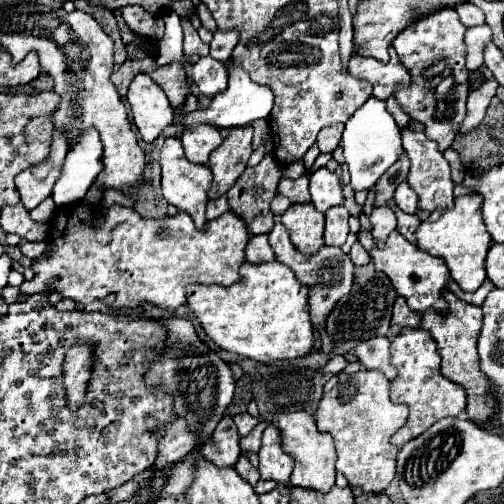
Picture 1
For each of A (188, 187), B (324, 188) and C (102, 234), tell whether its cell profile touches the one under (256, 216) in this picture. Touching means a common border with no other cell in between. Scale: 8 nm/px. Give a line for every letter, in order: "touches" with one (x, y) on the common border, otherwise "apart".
A: apart
B: apart
C: touches (241, 219)

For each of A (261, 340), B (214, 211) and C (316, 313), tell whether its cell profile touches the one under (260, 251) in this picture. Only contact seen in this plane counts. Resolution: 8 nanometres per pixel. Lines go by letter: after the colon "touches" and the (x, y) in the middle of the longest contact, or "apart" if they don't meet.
A: touches (259, 263)
B: apart
C: touches (271, 246)

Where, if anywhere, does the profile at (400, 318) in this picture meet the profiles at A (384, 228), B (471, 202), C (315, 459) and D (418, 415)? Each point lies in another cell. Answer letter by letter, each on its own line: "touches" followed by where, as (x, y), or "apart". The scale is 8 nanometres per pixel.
A: apart
B: apart
C: apart
D: touches (403, 328)

